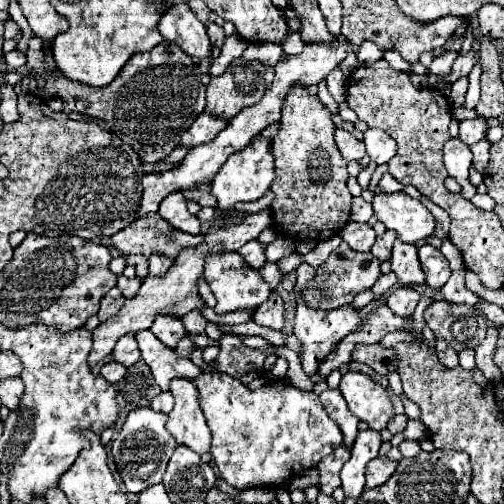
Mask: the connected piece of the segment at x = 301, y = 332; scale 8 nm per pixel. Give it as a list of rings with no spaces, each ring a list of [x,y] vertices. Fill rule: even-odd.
[[[300,264],[296,268],[296,288],[294,288],[294,300],[296,300],[296,316],[294,316],[294,336],[300,340],[302,344],[302,350],[298,352],[300,356],[300,364],[302,364],[302,370],[312,376],[318,372],[320,364],[324,362],[324,358],[338,346],[338,342],[348,336],[350,332],[354,332],[360,324],[360,318],[358,318],[358,312],[352,310],[350,306],[344,306],[344,308],[336,308],[336,310],[314,310],[312,306],[308,306],[304,302],[304,286],[308,286],[308,282],[314,278],[314,268],[308,266],[308,264]]]

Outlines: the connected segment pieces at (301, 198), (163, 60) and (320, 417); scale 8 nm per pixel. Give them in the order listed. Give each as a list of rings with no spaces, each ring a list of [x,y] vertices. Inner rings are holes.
[[[294,86],[282,104],[280,132],[272,140],[276,178],[270,190],[276,196],[270,210],[276,236],[322,242],[340,234],[348,222],[352,206],[352,194],[346,186],[348,162],[334,144],[334,130],[330,110],[318,98],[308,96],[304,86]]]
[[[160,42],[148,52],[134,54],[114,82],[102,86],[100,90],[80,86],[78,82],[68,82],[68,78],[60,74],[48,76],[44,94],[48,98],[58,96],[66,100],[66,106],[72,112],[104,120],[114,134],[138,152],[142,162],[164,160],[178,146],[180,134],[188,130],[206,106],[206,86],[198,64],[194,64],[188,54],[170,42]]]
[[[202,372],[194,380],[200,390],[200,406],[204,410],[206,422],[212,430],[212,456],[216,460],[222,478],[238,488],[280,488],[282,482],[290,480],[294,474],[314,468],[324,456],[332,454],[334,448],[342,444],[340,428],[334,420],[324,414],[324,408],[314,392],[304,392],[286,380],[270,380],[258,390],[248,390],[240,380],[222,372]]]

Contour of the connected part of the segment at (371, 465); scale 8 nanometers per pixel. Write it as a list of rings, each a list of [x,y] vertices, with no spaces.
[[[374,458],[366,466],[366,488],[376,488],[382,486],[396,470],[398,462],[392,462],[388,458]]]

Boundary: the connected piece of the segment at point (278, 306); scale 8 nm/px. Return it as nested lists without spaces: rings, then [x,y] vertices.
[[[272,292],[272,298],[268,298],[268,302],[264,302],[264,306],[260,306],[260,310],[254,312],[252,320],[256,324],[268,326],[272,330],[282,330],[282,324],[284,324],[284,302],[282,302],[282,298],[276,292]]]

